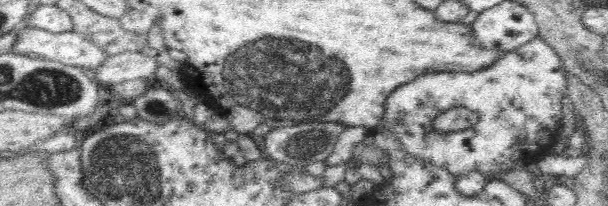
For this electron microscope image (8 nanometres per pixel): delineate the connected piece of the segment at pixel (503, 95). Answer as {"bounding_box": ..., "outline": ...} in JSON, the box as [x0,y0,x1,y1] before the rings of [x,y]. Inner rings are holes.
{"bounding_box":[372,37,568,177],"outline":[[[537,37],[530,43],[525,43],[522,47],[507,52],[503,58],[499,59],[499,61],[495,61],[491,66],[491,68],[471,74],[467,74],[466,72],[451,73],[451,71],[443,71],[443,73],[427,73],[427,75],[421,75],[419,79],[415,79],[415,81],[411,81],[411,83],[407,83],[407,85],[403,85],[403,87],[397,87],[397,89],[389,95],[388,100],[384,105],[383,119],[381,120],[380,125],[375,127],[372,131],[372,134],[379,139],[380,133],[385,130],[394,133],[394,136],[397,137],[401,146],[403,146],[403,152],[419,160],[428,161],[433,165],[444,167],[444,169],[449,171],[451,175],[455,175],[456,177],[463,175],[463,173],[470,173],[471,171],[479,171],[483,175],[486,175],[486,177],[489,177],[489,175],[499,175],[499,173],[502,172],[511,172],[511,168],[517,163],[517,161],[529,163],[529,161],[536,162],[542,157],[545,157],[546,154],[549,154],[550,151],[552,151],[551,147],[554,147],[559,141],[560,132],[562,131],[561,121],[563,121],[563,103],[561,103],[561,99],[568,96],[568,78],[566,77],[566,70],[563,68],[561,58],[557,56],[555,50],[551,48],[551,45],[547,44],[547,42],[541,37]],[[454,107],[464,107],[468,110],[476,111],[480,115],[479,121],[472,128],[463,129],[463,131],[442,132],[435,129],[432,126],[435,117]]]}

